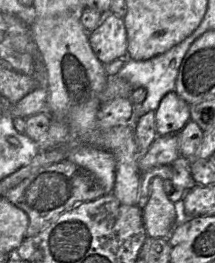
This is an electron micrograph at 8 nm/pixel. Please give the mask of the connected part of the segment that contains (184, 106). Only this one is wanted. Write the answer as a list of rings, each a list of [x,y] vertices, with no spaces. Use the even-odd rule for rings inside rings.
[[[175,91],[166,94],[155,111],[159,136],[177,134],[190,121],[190,105]]]

